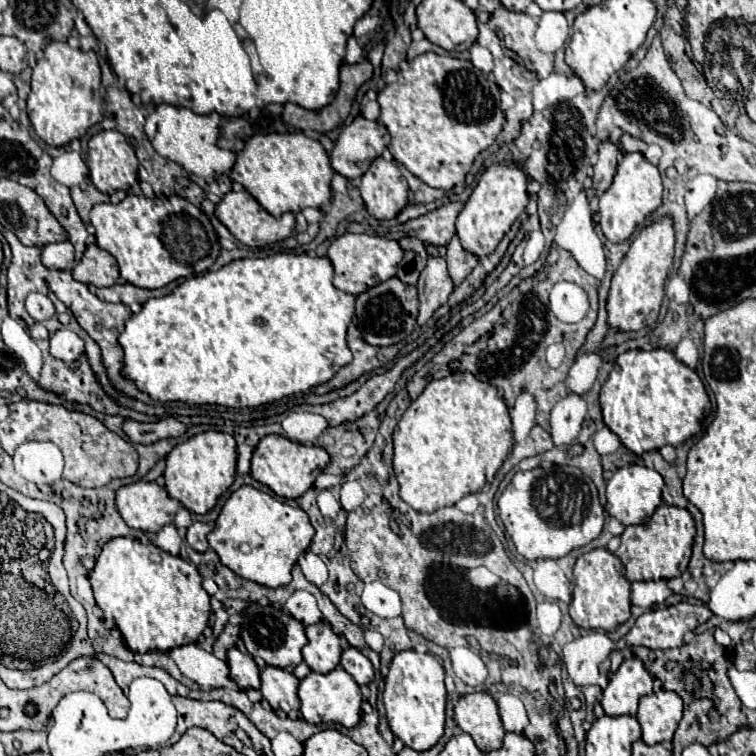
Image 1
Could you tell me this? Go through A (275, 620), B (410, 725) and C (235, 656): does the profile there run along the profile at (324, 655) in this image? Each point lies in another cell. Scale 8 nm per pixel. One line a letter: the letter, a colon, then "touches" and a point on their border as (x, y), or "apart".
A: touches (305, 644)
B: apart
C: apart

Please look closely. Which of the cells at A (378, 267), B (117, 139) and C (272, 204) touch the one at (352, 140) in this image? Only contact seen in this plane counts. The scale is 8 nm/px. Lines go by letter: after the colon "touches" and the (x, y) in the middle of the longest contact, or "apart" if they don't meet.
A: apart
B: apart
C: touches (330, 163)

